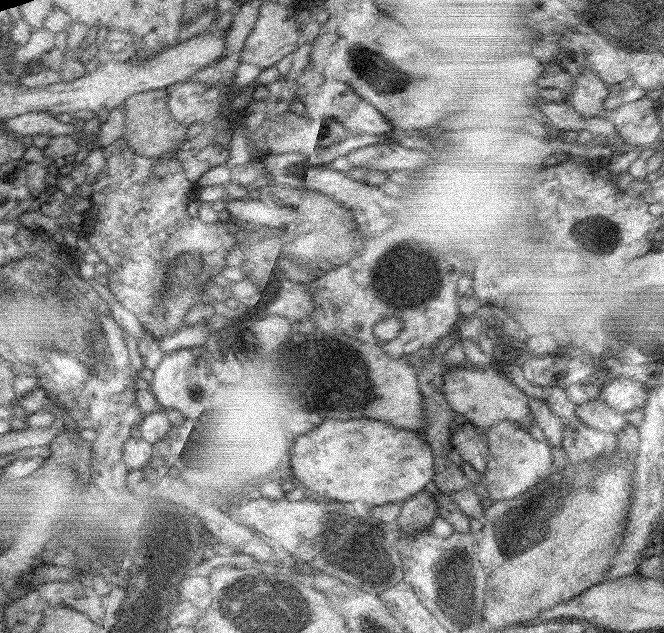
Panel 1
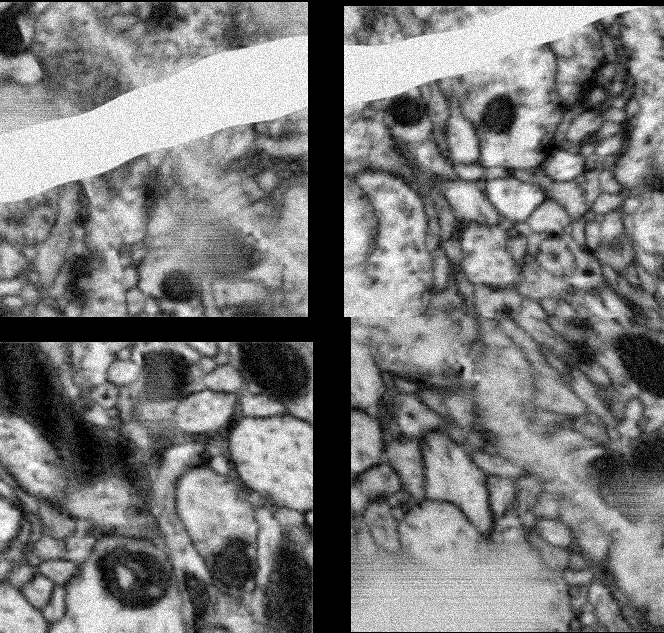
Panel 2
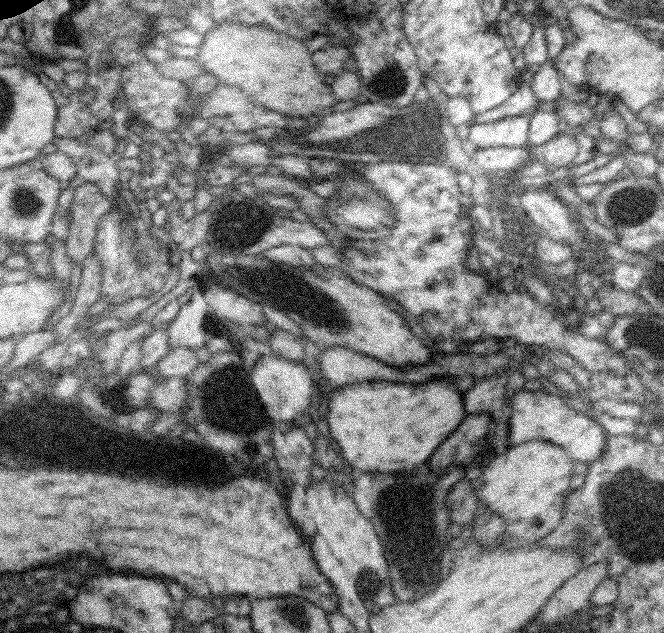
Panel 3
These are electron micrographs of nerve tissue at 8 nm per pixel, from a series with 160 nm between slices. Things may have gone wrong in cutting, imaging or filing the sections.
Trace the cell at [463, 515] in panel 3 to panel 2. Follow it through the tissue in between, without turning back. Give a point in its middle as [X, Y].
[380, 520]

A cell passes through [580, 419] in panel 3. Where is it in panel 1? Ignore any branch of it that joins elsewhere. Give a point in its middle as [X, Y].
[488, 399]

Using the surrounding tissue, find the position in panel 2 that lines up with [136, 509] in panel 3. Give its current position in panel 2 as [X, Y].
[36, 453]

